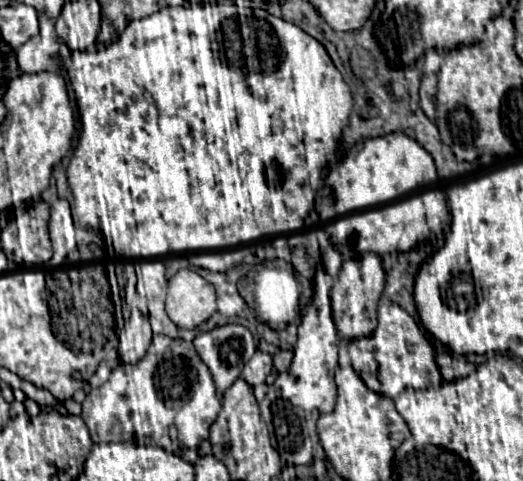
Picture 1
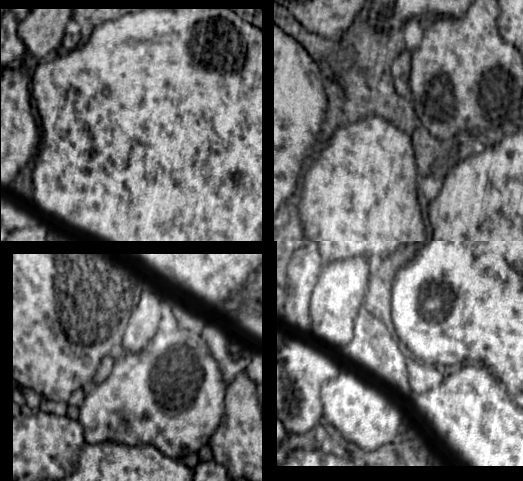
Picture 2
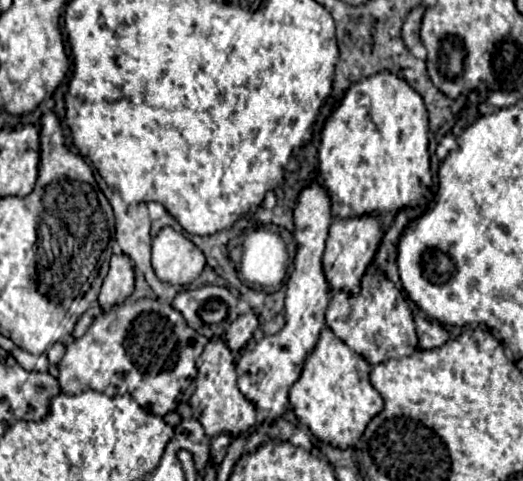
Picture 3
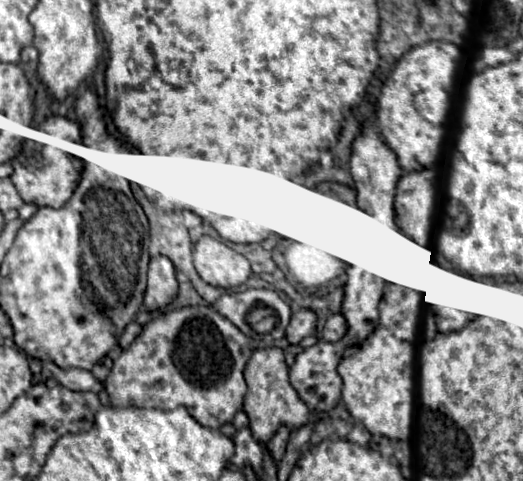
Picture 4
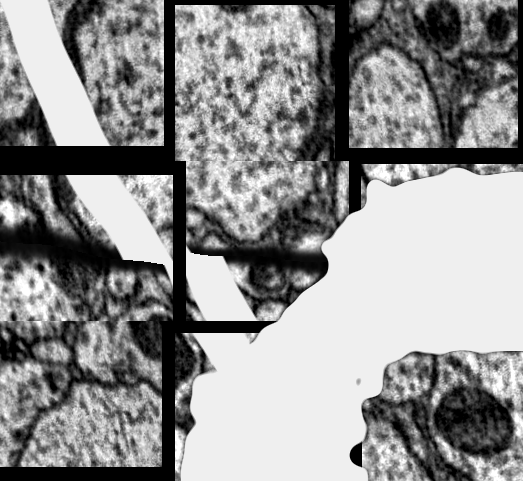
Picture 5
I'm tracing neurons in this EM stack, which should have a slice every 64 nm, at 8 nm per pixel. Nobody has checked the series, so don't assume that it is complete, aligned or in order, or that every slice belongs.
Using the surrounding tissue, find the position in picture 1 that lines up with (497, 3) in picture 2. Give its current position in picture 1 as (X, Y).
(517, 20)

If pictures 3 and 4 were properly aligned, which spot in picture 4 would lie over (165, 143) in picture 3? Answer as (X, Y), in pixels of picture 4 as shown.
(209, 120)

